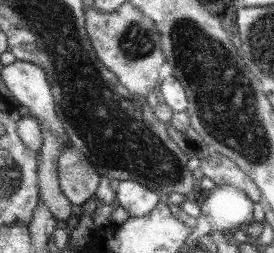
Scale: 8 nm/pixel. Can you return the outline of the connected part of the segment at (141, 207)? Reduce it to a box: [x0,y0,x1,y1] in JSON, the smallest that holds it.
[116,179,159,217]

